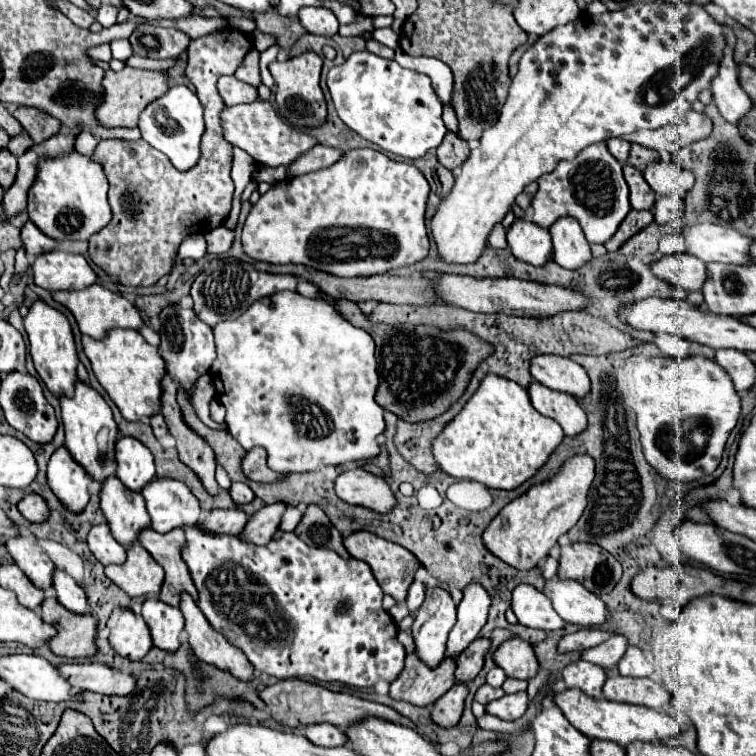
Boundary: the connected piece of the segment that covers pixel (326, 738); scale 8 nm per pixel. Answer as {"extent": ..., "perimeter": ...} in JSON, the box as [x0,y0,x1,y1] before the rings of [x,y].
{"extent":[304,722,348,746],"perimeter":[[[322,722],[322,724],[310,724],[306,726],[304,736],[312,740],[318,746],[344,746],[348,742],[348,736],[344,730],[340,730],[336,724]]]}

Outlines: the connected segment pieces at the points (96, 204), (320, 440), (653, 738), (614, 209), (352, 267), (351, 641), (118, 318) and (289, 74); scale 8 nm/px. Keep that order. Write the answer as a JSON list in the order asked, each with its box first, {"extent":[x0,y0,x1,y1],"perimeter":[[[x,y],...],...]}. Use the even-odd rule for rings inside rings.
[{"extent":[28,148,112,240],"perimeter":[[[72,148],[70,152],[38,162],[38,174],[28,194],[30,220],[54,240],[88,240],[112,218],[108,204],[108,180],[102,164]]]},{"extent":[210,292,384,474],"perimeter":[[[276,292],[272,296],[260,298],[254,302],[244,314],[240,314],[234,320],[222,320],[220,324],[214,326],[214,336],[216,336],[216,346],[218,346],[218,356],[210,368],[210,376],[216,384],[218,400],[226,408],[226,428],[228,432],[238,440],[238,444],[244,450],[252,450],[256,446],[262,446],[268,452],[268,468],[280,474],[290,474],[290,472],[312,472],[316,470],[318,464],[344,464],[348,460],[364,460],[372,458],[380,452],[380,446],[376,442],[376,436],[384,432],[384,416],[382,408],[376,404],[374,394],[378,386],[378,374],[376,374],[376,356],[374,356],[374,340],[372,336],[362,330],[352,326],[348,320],[340,316],[340,312],[324,298],[306,298],[298,292]]]},{"extent":[556,690,682,748],"perimeter":[[[580,690],[558,692],[556,694],[556,704],[564,712],[568,722],[574,728],[582,730],[582,734],[586,734],[588,738],[610,740],[610,742],[616,742],[616,744],[620,744],[624,748],[628,744],[636,742],[636,740],[660,744],[660,742],[666,742],[668,738],[676,736],[678,732],[682,732],[678,722],[674,722],[674,718],[668,716],[666,712],[656,712],[652,708],[636,706],[636,704],[620,704],[620,702],[606,700],[606,698],[594,700],[594,698],[588,698],[586,694],[580,694]]]},{"extent":[526,142,630,244],"perimeter":[[[600,142],[582,150],[574,160],[558,162],[552,172],[544,174],[538,180],[538,192],[532,198],[526,218],[544,228],[550,228],[556,218],[574,216],[580,222],[588,242],[604,244],[608,238],[612,238],[616,226],[620,226],[628,210],[630,200],[628,186],[622,176],[622,166],[612,154],[608,154],[604,142]]]},{"extent":[242,148,430,276],"perimeter":[[[372,148],[346,150],[336,164],[292,180],[282,180],[262,194],[244,222],[242,246],[252,260],[270,264],[294,262],[338,276],[384,274],[428,256],[430,240],[424,216],[428,196],[430,184],[416,166],[390,160]]]},{"extent":[182,524,406,688],"perimeter":[[[192,524],[192,526],[186,526],[184,528],[184,534],[186,534],[186,544],[182,546],[182,558],[188,566],[188,570],[192,572],[192,580],[194,580],[194,586],[198,590],[198,606],[200,610],[204,612],[204,616],[208,618],[208,622],[220,632],[224,634],[224,638],[234,644],[236,648],[240,648],[246,658],[250,660],[250,664],[258,670],[258,672],[266,672],[270,676],[276,676],[280,680],[286,680],[286,678],[304,678],[304,676],[310,676],[310,678],[316,678],[316,680],[322,680],[322,682],[344,682],[344,684],[350,684],[350,686],[358,686],[358,688],[370,688],[374,686],[378,680],[388,680],[388,682],[394,682],[394,678],[400,674],[400,670],[404,668],[404,656],[406,656],[406,650],[404,646],[396,640],[396,634],[398,634],[398,626],[396,622],[392,620],[392,616],[382,608],[382,590],[372,574],[372,570],[368,568],[368,564],[364,564],[362,560],[356,560],[356,558],[350,558],[350,560],[344,560],[340,558],[334,550],[328,550],[328,548],[320,548],[320,546],[308,546],[304,544],[300,538],[296,538],[294,532],[286,532],[282,534],[278,540],[270,540],[266,546],[256,546],[252,542],[246,542],[244,538],[240,538],[240,534],[236,536],[228,536],[228,534],[212,534],[208,530],[204,530],[200,524]]]},{"extent":[52,284,144,340],"perimeter":[[[94,284],[92,288],[84,288],[84,290],[70,290],[70,292],[54,292],[52,294],[56,302],[64,304],[76,318],[78,326],[80,326],[80,332],[82,334],[88,334],[96,340],[100,338],[106,338],[106,334],[112,330],[112,328],[136,328],[140,330],[144,326],[144,320],[138,312],[138,308],[126,300],[122,294],[118,292],[112,292],[108,288],[104,288],[102,284]]]},{"extent":[270,52,328,130],"perimeter":[[[304,52],[294,58],[288,58],[286,62],[272,62],[270,74],[276,84],[276,104],[278,114],[294,126],[296,130],[304,128],[318,128],[328,118],[328,108],[324,100],[324,92],[320,88],[320,70],[322,70],[322,58],[316,52]]]}]

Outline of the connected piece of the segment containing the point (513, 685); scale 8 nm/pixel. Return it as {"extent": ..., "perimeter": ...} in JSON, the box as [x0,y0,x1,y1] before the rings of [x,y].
{"extent":[502,678,528,694],"perimeter":[[[508,678],[502,686],[502,690],[506,694],[514,694],[514,692],[520,692],[520,690],[526,690],[528,688],[528,682],[526,680],[518,680],[518,678]]]}

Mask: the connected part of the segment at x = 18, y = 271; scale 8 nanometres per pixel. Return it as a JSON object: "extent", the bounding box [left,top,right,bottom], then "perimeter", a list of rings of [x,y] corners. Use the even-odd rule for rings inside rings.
{"extent":[14,247,30,276],"perimeter":[[[20,247],[16,252],[15,256],[15,272],[14,276],[22,276],[24,275],[29,268],[30,264],[26,257],[26,252],[23,247]]]}

